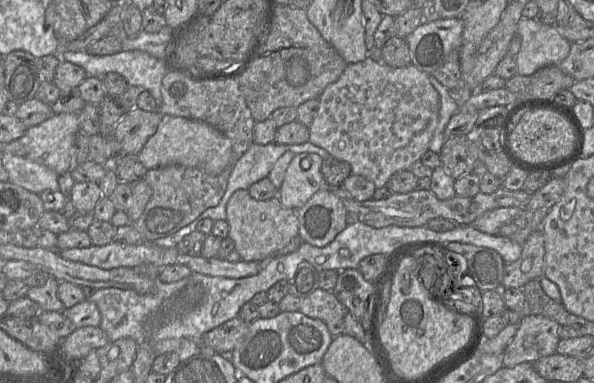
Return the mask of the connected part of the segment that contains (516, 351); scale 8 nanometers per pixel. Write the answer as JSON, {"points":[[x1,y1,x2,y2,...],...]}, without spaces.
{"points":[[541,315,521,317,518,329,502,353,503,367,534,363,554,354,560,341,560,325]]}

